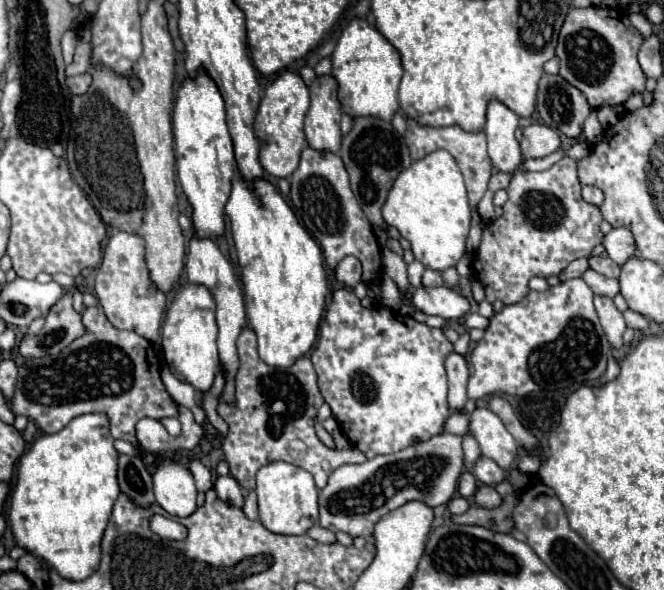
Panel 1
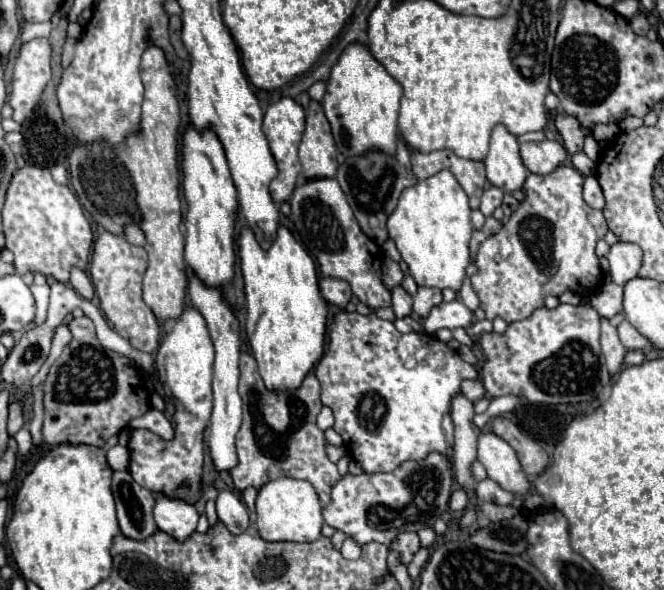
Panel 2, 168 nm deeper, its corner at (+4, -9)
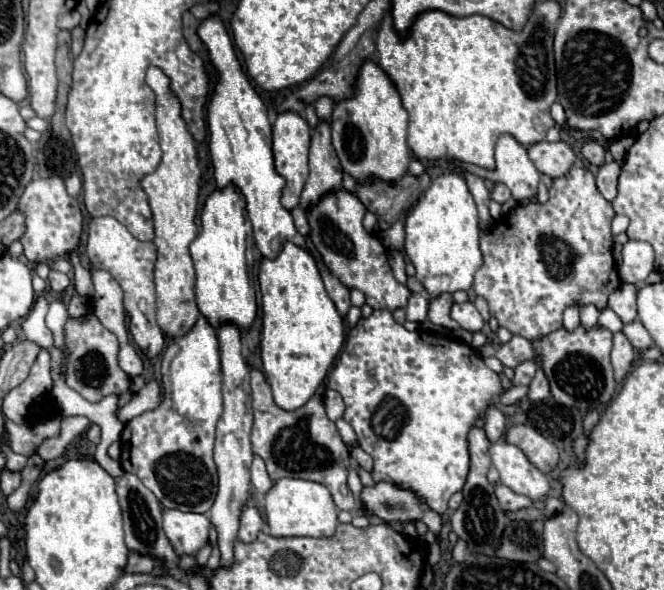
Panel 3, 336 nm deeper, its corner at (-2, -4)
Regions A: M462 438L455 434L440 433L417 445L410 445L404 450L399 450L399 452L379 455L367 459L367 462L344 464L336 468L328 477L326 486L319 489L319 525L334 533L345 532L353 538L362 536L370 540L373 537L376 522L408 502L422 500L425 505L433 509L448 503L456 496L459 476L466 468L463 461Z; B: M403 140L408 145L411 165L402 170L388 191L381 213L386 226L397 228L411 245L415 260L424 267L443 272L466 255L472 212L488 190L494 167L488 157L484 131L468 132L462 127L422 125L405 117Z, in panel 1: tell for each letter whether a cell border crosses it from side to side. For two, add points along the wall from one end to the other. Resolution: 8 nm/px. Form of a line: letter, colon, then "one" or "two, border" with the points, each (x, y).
A: one
B: two, border (413, 161), (436, 149), (445, 149), (456, 162), (461, 173), (470, 208)

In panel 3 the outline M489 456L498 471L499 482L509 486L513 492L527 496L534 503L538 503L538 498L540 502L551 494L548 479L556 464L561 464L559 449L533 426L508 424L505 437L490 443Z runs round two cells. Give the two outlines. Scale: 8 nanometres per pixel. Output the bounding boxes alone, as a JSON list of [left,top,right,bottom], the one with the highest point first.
[[505,424,561,476],[489,437,551,503]]

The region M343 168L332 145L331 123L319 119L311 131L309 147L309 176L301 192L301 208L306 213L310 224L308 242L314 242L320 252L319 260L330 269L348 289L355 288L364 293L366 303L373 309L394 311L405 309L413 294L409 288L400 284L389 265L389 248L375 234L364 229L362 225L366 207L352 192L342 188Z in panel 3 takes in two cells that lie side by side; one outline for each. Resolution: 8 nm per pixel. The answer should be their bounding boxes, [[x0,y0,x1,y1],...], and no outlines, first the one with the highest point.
[[301,119,343,208],[305,187,413,311]]

